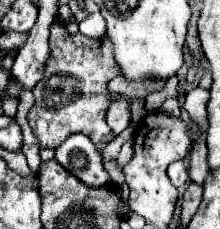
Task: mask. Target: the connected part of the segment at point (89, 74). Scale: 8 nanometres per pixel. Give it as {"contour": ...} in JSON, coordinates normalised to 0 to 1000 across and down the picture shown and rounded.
{"contour":[[[250,92],[232,109],[223,214],[232,249],[205,284],[205,336],[150,380],[159,459],[123,502],[177,633],[250,651],[323,581],[377,581],[414,598],[441,642],[477,633],[523,598],[477,537],[486,476],[505,459],[486,362],[550,328],[550,301],[514,249],[505,170],[486,153],[450,170],[414,170],[368,144],[305,153],[286,100]]]}

